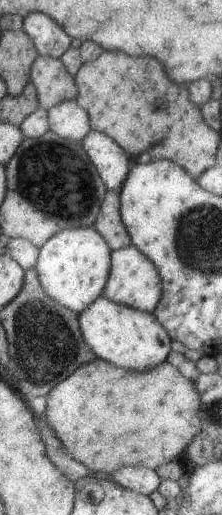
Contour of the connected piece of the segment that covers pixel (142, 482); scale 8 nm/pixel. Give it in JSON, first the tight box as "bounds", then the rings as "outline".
{"bounds":[112,466,161,496],"outline":[[[122,466],[112,473],[112,480],[122,487],[149,496],[159,488],[161,477],[153,469],[134,469]]]}

